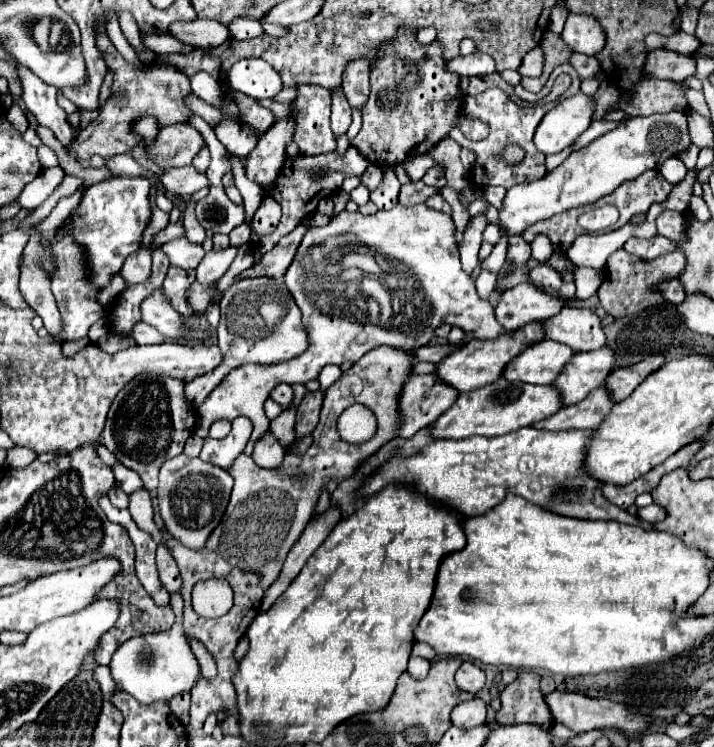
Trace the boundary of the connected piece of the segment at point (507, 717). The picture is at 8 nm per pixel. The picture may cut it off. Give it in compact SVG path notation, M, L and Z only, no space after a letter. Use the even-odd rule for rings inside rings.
M522 672L500 692L500 700L502 708L496 712L498 724L536 724L544 730L552 726L552 716L540 692L540 676L536 672Z

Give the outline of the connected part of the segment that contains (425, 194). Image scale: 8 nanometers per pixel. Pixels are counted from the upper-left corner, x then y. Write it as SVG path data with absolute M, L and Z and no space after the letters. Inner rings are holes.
M414 182L410 184L404 184L400 188L400 196L398 196L398 202L402 206L415 206L424 203L431 196L439 193L437 188L427 186L422 182L417 183L418 191L414 191Z

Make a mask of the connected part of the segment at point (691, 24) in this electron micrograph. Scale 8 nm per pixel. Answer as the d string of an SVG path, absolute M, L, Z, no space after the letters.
M682 6L682 30L686 34L694 34L696 30L696 20L698 20L698 10Z

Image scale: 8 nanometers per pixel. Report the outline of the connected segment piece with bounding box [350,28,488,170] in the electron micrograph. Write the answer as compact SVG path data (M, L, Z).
M398 28L390 42L382 42L378 52L376 52L376 62L370 68L370 96L368 104L362 108L362 128L356 134L350 144L370 162L376 164L378 168L386 170L392 164L402 164L414 156L422 156L430 152L440 140L448 138L448 132L460 124L458 128L462 134L470 140L482 140L488 136L488 124L482 120L460 120L462 116L462 104L464 104L464 94L460 90L460 76L456 72L450 72L446 68L444 56L442 56L442 44L432 42L432 44L420 44L416 40L414 32L408 32L406 28Z

